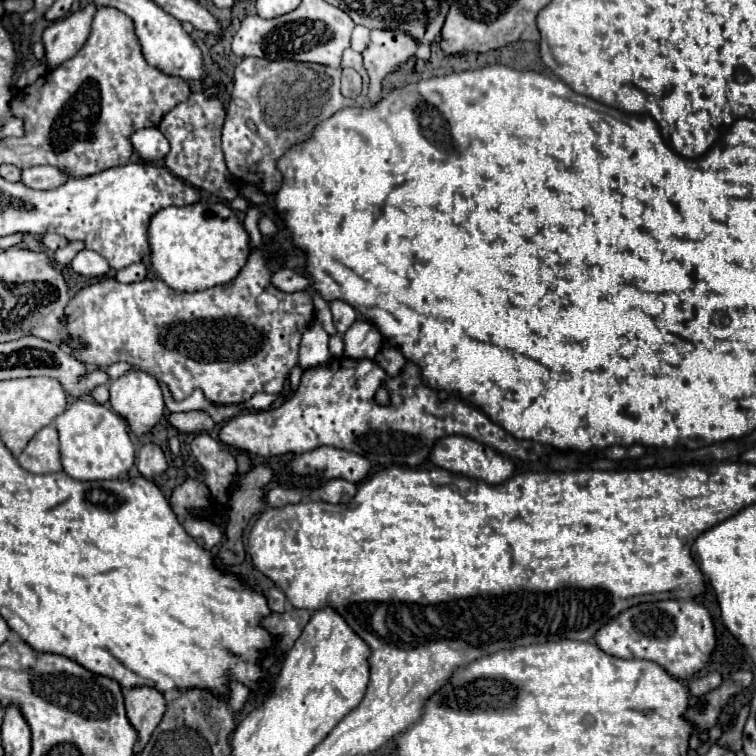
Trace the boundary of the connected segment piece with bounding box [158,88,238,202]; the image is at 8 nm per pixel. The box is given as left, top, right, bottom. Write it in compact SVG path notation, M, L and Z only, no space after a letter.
M208 88L206 92L194 92L184 102L176 104L160 122L158 130L168 138L170 142L170 154L164 158L164 166L178 178L182 178L186 184L190 184L196 190L210 192L214 196L220 196L222 200L234 200L238 196L238 190L230 180L230 170L226 168L224 154L220 148L220 134L224 124L224 106L222 100L216 98L216 88Z

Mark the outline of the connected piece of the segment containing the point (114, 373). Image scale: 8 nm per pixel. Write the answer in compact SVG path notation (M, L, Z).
M116 362L116 364L108 364L108 366L104 366L104 370L106 370L110 382L114 382L116 378L120 378L124 372L128 372L128 368L132 368L132 366L128 366L126 362Z

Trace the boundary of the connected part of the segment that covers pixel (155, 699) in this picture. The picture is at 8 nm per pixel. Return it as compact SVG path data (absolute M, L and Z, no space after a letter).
M150 686L126 688L124 698L128 718L132 726L138 730L138 742L134 746L134 752L138 754L148 744L154 728L160 724L166 712L166 700L156 688Z

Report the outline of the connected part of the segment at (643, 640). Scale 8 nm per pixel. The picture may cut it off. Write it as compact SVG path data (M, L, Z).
M662 600L632 606L606 622L594 634L594 640L598 648L610 656L656 662L678 680L690 680L702 670L716 646L712 618L708 610L694 600Z

